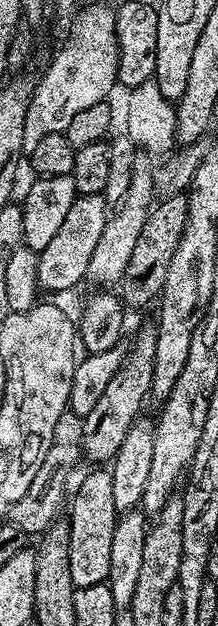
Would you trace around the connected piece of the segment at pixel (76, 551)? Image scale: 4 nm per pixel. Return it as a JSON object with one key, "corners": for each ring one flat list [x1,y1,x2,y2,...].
{"corners":[[107,469,91,470,95,471,89,472,80,481,79,488,76,491,74,488,69,499,69,511,71,507,69,568,76,588,108,582,109,557,112,555,113,548,117,546,117,539,115,539,117,512,113,505,113,477]]}

